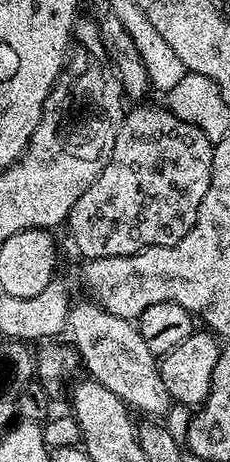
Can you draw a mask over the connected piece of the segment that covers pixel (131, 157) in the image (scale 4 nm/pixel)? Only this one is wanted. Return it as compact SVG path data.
M137 104L135 106L137 109L129 108L125 112L124 122L118 131L118 139L114 143L114 151L110 155L110 163L106 163L102 175L98 179L94 179L94 183L90 183L90 188L83 193L82 199L78 199L78 203L74 203L74 207L70 211L66 222L66 229L72 232L72 241L76 244L77 251L84 256L84 259L94 257L121 257L122 255L140 253L143 249L149 249L150 247L176 245L186 235L186 231L190 231L190 227L194 227L194 223L198 219L198 211L202 207L202 199L206 199L206 191L210 187L214 143L198 127L194 127L190 123L178 119L178 115L174 115L172 110L163 104L160 104L161 106L148 104Z

